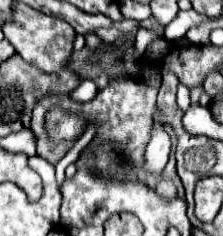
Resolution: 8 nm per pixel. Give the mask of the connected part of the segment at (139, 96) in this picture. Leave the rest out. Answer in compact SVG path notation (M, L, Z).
M118 78L118 80L112 80L106 88L98 90L94 100L84 102L84 104L74 102L68 94L46 94L34 106L32 120L30 120L30 126L28 126L38 140L38 156L46 158L50 164L56 164L72 148L72 144L66 144L66 148L54 148L54 152L50 152L50 148L46 148L46 132L42 128L44 114L50 110L50 106L62 106L62 108L70 108L72 112L82 112L88 118L88 122L100 120L98 136L102 136L102 140L110 140L110 142L118 144L126 158L140 164L140 160L144 158L144 148L150 140L150 130L152 130L152 122L154 122L154 112L156 112L156 92L158 92L156 88L142 86L134 80L120 80Z

